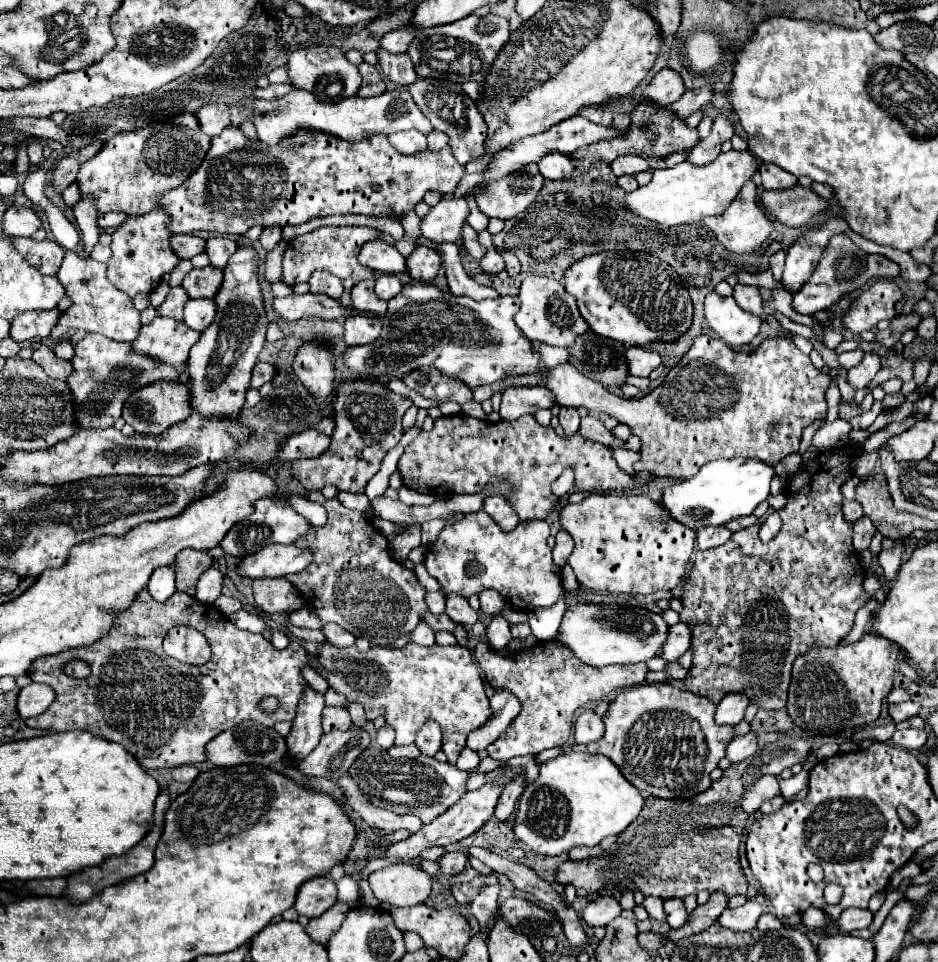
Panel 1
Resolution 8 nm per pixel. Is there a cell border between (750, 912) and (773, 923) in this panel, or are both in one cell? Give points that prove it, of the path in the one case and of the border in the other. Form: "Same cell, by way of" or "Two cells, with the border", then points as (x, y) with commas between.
Two cells, with the border (756, 932), (756, 924), (758, 923), (758, 918), (760, 918), (760, 916), (764, 913), (765, 910)

